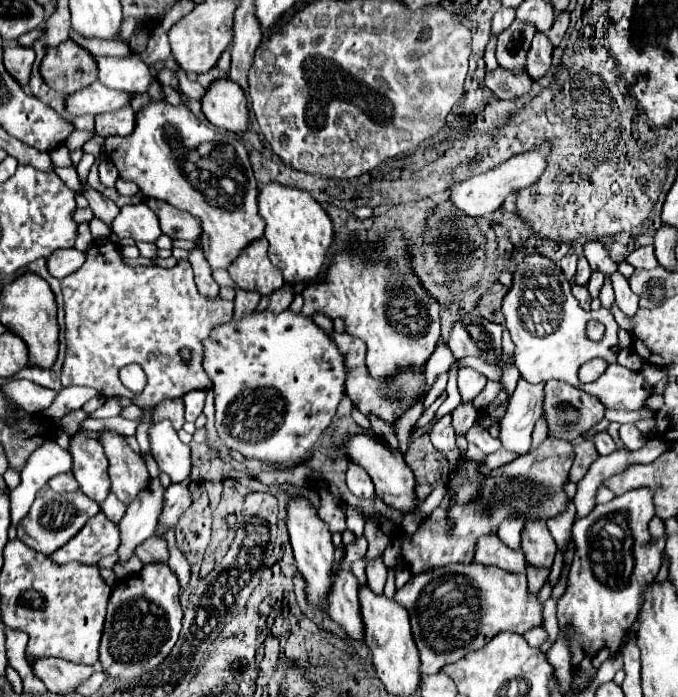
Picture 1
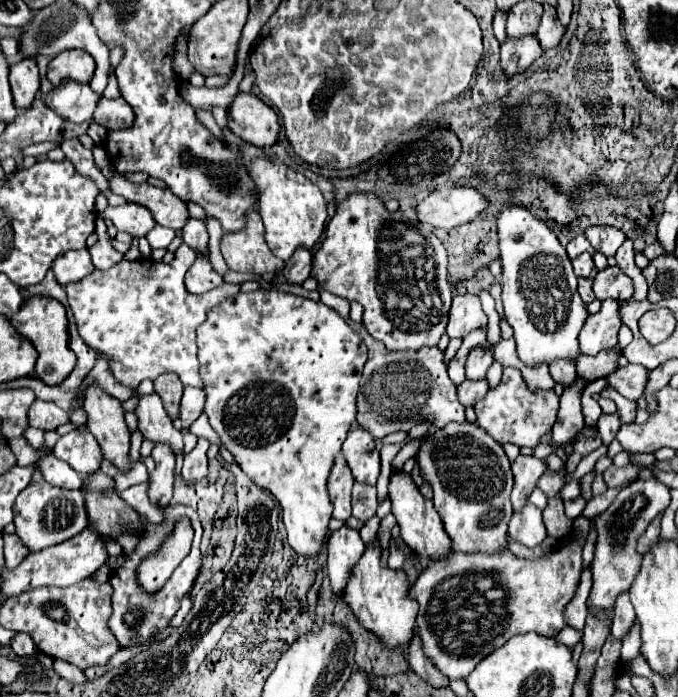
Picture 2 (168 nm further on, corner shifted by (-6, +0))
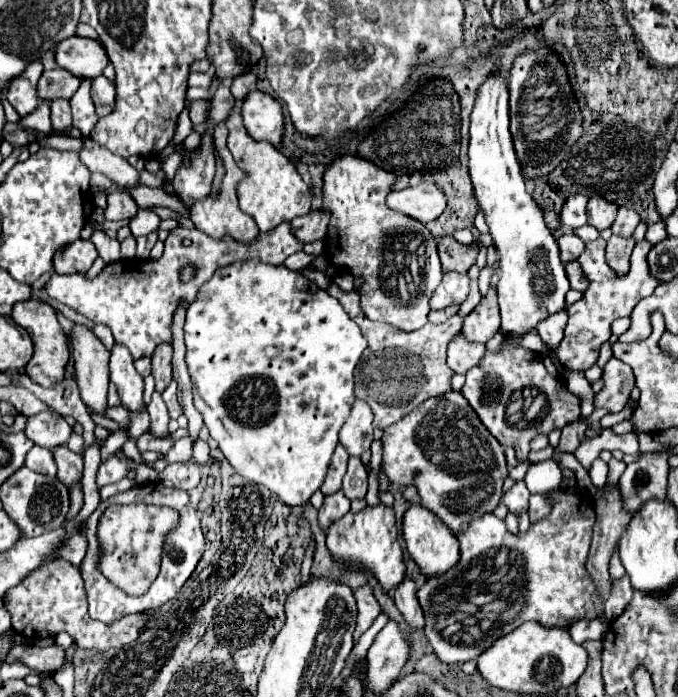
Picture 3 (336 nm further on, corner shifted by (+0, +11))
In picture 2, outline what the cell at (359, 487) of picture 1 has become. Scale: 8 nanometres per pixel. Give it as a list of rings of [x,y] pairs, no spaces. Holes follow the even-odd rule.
[[[365,427],[351,429],[343,443],[343,455],[357,481],[375,485],[379,477],[379,453],[375,449],[373,435]]]

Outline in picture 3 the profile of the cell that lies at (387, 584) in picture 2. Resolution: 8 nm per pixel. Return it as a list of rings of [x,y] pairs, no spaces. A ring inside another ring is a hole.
[[[379,504],[375,508],[367,506],[365,510],[361,510],[357,514],[353,514],[353,512],[345,514],[341,520],[337,520],[329,528],[327,548],[343,570],[371,572],[377,578],[377,582],[381,584],[381,590],[385,594],[391,594],[405,580],[405,562],[403,562],[401,546],[397,542],[397,526],[395,526],[393,508]]]

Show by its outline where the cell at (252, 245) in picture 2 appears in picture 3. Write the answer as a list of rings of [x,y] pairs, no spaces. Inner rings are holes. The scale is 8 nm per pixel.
[[[219,122],[219,124],[215,126],[215,148],[217,148],[219,156],[223,158],[225,170],[227,170],[227,174],[225,174],[225,178],[223,178],[221,192],[219,192],[217,198],[207,196],[203,202],[197,202],[197,204],[191,208],[191,222],[195,224],[197,230],[201,230],[201,232],[205,232],[207,236],[213,236],[213,238],[217,238],[217,240],[221,240],[221,238],[225,238],[225,236],[231,236],[233,240],[237,240],[237,242],[241,242],[241,244],[251,244],[253,240],[257,240],[259,228],[257,228],[257,224],[253,222],[253,218],[247,216],[247,214],[243,214],[241,208],[239,208],[237,184],[245,178],[245,172],[241,172],[241,168],[237,168],[237,164],[235,164],[231,152],[227,150],[227,134],[229,134],[229,130],[225,128],[225,122]]]

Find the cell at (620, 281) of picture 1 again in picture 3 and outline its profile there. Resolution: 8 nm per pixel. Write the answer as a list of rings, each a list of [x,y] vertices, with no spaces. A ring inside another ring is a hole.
[[[619,208],[619,214],[617,214],[611,230],[613,230],[613,234],[619,234],[619,236],[629,238],[629,236],[633,236],[633,230],[637,228],[639,222],[641,220],[639,220],[639,216],[637,216],[635,210],[631,212],[629,208]]]

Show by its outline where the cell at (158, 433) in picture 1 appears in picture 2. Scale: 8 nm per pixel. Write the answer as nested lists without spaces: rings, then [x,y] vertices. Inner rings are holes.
[[[157,393],[151,395],[137,395],[137,407],[135,407],[135,415],[137,415],[137,427],[143,433],[145,439],[151,441],[161,441],[161,443],[171,443],[173,451],[179,453],[183,451],[183,439],[181,439],[181,431],[177,431],[167,415],[167,411],[163,411],[163,403],[159,399]]]

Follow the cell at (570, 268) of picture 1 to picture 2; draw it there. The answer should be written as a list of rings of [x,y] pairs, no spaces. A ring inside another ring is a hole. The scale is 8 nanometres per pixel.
[[[581,233],[581,235],[577,235],[575,239],[571,239],[571,241],[569,241],[569,245],[567,245],[565,249],[567,249],[567,255],[569,255],[569,259],[575,259],[577,255],[581,255],[581,253],[589,251],[589,249],[591,249],[591,245],[587,243],[585,235]]]

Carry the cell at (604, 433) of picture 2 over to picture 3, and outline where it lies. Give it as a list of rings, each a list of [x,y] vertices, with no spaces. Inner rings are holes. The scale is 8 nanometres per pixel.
[[[611,358],[603,368],[603,390],[595,394],[595,408],[605,408],[609,414],[621,412],[635,386],[635,376],[627,364]]]

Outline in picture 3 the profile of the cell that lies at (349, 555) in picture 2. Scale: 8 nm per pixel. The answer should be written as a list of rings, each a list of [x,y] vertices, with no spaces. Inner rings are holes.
[[[335,492],[331,496],[325,496],[325,504],[319,510],[321,530],[327,530],[335,520],[345,516],[345,512],[349,512],[349,500],[343,496],[343,492]]]

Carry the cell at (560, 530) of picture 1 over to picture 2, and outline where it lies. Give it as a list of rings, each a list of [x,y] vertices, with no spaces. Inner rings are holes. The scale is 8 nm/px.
[[[575,497],[571,501],[565,501],[565,515],[569,519],[577,519],[577,517],[581,517],[585,505],[587,505],[587,501],[583,497]]]

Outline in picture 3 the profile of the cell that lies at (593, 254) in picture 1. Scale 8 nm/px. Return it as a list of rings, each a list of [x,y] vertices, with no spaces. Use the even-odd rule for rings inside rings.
[[[593,196],[587,204],[587,224],[591,224],[597,230],[605,230],[613,224],[615,216],[617,216],[617,204],[611,204],[607,200],[603,200],[601,196]]]

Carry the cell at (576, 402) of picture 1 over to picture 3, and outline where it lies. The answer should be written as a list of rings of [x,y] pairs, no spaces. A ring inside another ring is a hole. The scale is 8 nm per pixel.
[[[557,312],[549,318],[545,318],[539,326],[537,326],[537,334],[541,336],[543,344],[549,348],[549,350],[557,350],[561,340],[563,340],[563,328],[567,324],[567,312]]]

